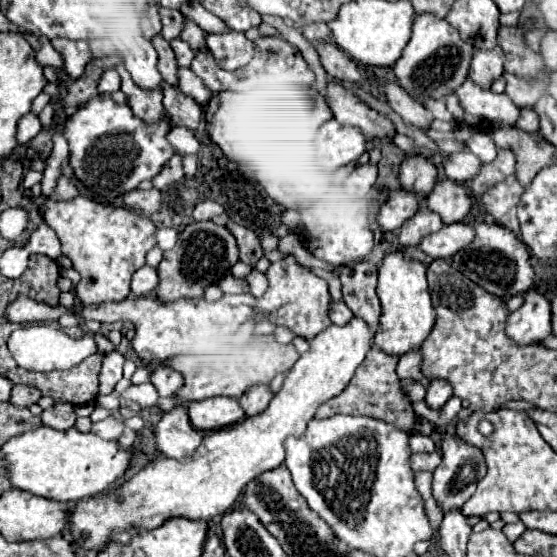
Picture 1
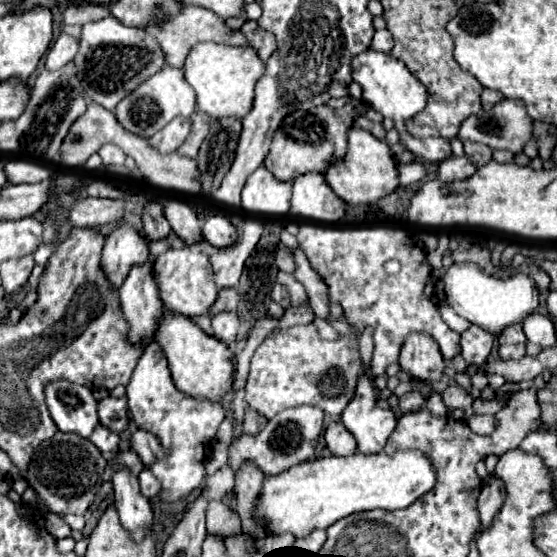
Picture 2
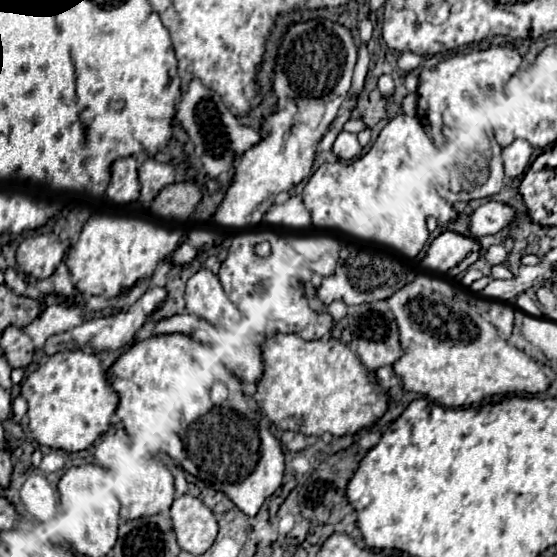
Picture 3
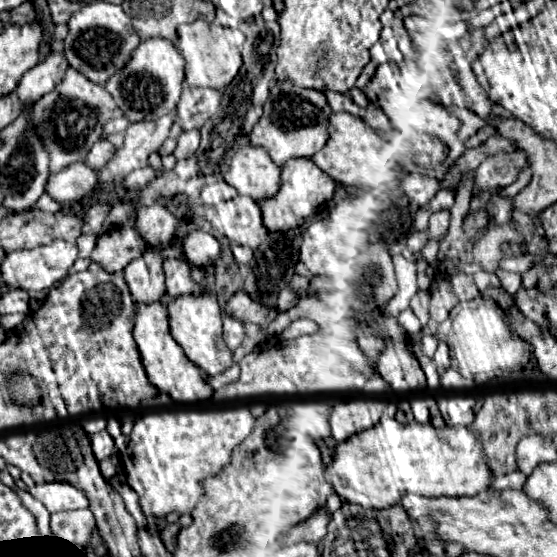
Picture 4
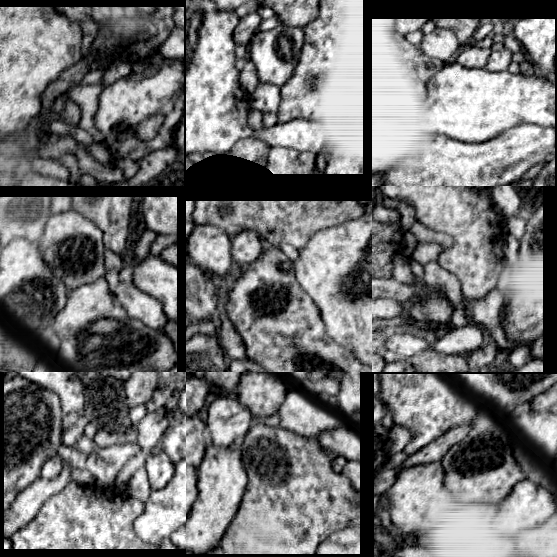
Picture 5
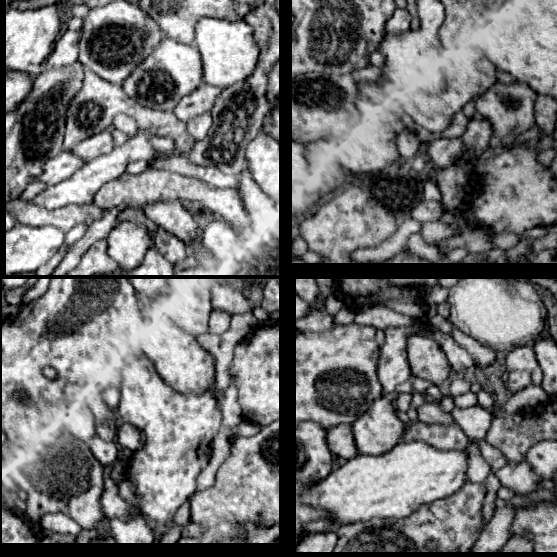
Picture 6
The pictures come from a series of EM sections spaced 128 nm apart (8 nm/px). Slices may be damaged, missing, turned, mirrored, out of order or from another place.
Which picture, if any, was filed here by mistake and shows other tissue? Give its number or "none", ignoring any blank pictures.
3

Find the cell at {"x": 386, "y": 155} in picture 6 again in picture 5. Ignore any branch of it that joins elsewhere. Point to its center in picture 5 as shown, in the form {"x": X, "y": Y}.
{"x": 417, "y": 506}

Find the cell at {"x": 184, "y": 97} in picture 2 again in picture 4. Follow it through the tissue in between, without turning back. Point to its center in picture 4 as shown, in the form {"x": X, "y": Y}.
{"x": 150, "y": 84}

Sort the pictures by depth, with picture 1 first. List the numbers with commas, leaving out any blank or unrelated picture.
1, 5, 4, 6, 2

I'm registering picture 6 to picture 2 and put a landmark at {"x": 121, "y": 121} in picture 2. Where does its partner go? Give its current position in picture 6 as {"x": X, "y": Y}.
{"x": 135, "y": 97}

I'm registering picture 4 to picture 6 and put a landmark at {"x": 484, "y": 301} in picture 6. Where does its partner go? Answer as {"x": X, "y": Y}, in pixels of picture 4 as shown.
{"x": 474, "y": 334}

